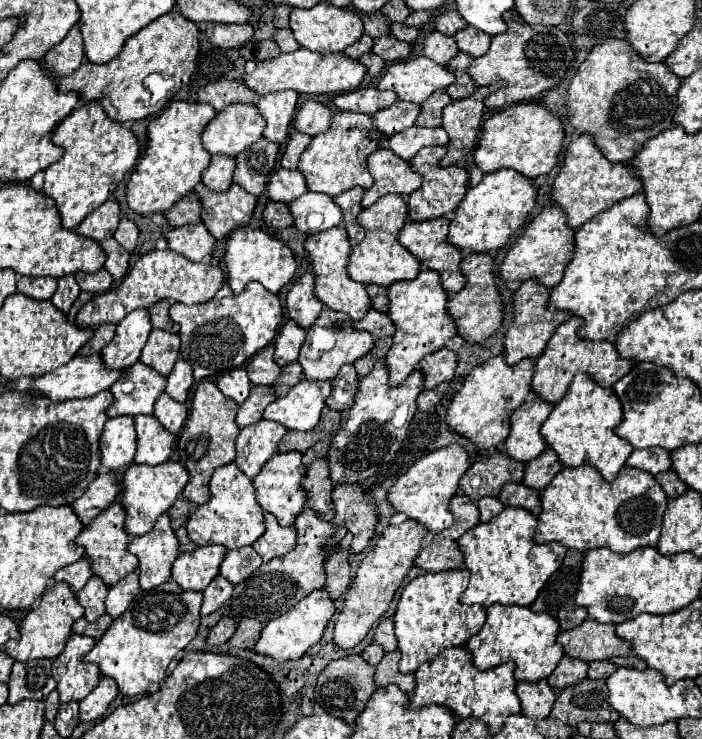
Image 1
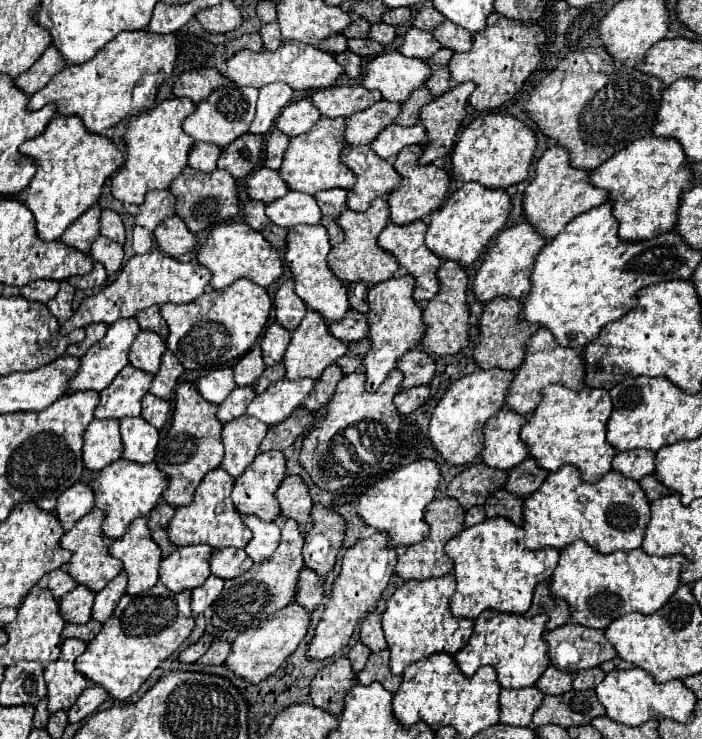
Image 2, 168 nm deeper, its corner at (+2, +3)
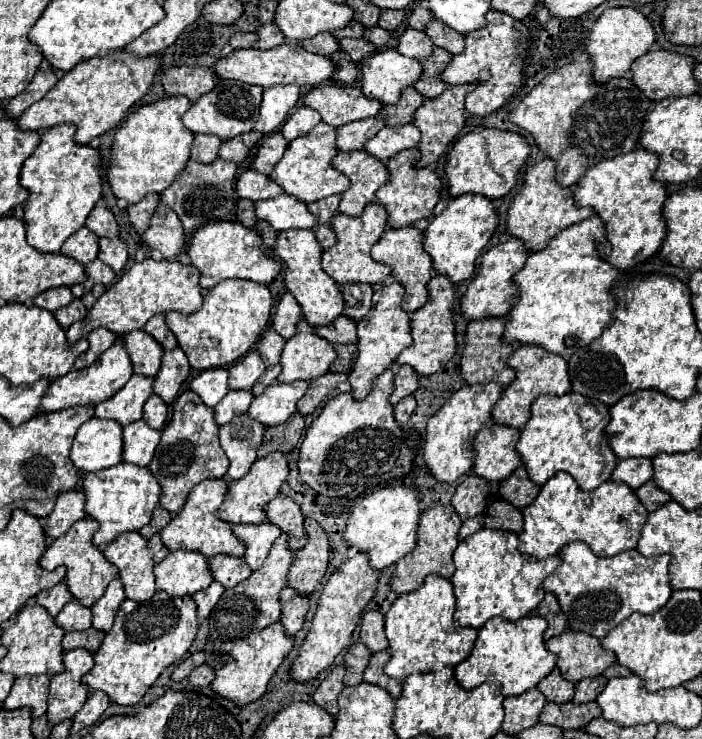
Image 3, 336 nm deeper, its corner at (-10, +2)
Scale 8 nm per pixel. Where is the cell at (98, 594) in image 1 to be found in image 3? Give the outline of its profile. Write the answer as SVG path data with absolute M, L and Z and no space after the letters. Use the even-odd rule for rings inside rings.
M70 600L62 612L56 616L58 626L62 626L66 632L74 630L88 630L92 626L92 608L84 606L80 600Z

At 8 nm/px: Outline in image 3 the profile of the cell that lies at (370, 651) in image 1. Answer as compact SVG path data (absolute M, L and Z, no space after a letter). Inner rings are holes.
M356 642L356 644L350 644L348 648L348 654L344 658L344 666L346 666L346 680L344 684L346 686L356 686L362 682L362 674L370 662L370 650L362 644L362 642Z

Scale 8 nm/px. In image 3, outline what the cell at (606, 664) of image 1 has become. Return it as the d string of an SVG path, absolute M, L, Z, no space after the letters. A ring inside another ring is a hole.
M594 676L594 678L584 678L576 684L576 694L572 702L582 704L582 702L592 702L598 698L598 694L604 690L608 678L606 676Z

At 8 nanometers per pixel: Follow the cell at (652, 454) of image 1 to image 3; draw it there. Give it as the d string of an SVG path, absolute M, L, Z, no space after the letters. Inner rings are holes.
M626 458L626 460L618 460L612 480L624 482L632 490L636 490L648 480L652 480L652 476L654 476L654 468L650 458Z

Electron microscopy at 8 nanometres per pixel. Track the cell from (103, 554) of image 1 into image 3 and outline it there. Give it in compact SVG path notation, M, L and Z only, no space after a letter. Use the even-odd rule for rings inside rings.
M84 518L80 522L76 522L64 536L56 538L46 554L44 554L44 560L42 560L42 566L46 570L54 570L56 566L64 564L66 566L66 586L70 588L70 592L74 594L74 598L82 600L86 606L92 606L102 594L104 590L108 588L108 584L118 578L118 570L116 566L112 566L112 562L106 560L106 556L102 554L102 550L92 542L94 534L98 532L98 522L94 518Z

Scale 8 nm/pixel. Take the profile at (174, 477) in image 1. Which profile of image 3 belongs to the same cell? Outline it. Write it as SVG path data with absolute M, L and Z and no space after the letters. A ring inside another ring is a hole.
M120 462L118 466L98 470L94 474L86 474L84 478L84 494L86 494L86 512L100 522L100 530L94 534L94 544L104 546L116 540L116 536L128 530L140 530L152 520L152 510L156 508L162 486L150 474L148 468L132 466L128 462Z

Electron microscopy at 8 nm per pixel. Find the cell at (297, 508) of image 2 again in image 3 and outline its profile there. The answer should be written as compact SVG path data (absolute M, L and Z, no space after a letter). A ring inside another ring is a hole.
M278 494L266 506L266 514L268 514L268 520L272 524L280 526L282 532L290 534L292 550L300 550L300 548L306 546L308 534L304 532L304 514L302 514L300 506L292 498L288 498L284 494Z

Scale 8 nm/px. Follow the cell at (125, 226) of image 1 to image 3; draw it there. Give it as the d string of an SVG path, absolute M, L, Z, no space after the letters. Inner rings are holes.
M94 206L94 210L90 212L90 216L86 218L86 226L96 232L98 236L108 236L108 238L116 238L120 234L120 228L116 224L116 218L112 214L112 210L108 210L106 206Z

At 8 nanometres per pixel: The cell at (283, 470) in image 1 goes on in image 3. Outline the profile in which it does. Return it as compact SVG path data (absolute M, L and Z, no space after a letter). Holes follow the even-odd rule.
M274 452L274 454L268 454L266 458L256 460L244 478L230 484L228 496L226 496L224 504L220 506L220 518L224 518L226 522L232 522L232 524L248 524L248 522L260 524L260 522L264 522L266 520L264 506L272 498L276 498L276 494L280 492L286 478L288 478L288 462L282 452Z

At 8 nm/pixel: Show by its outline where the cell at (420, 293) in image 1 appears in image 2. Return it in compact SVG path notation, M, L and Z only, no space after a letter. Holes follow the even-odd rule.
M396 275L384 283L368 289L368 339L370 349L362 357L362 373L366 375L366 391L376 391L386 375L396 367L396 361L416 347L424 335L422 309L412 299L414 279L408 275Z

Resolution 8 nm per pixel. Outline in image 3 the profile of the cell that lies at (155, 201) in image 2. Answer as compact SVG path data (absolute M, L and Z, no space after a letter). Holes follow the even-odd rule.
M148 194L144 200L140 200L138 204L128 206L128 214L130 214L130 222L134 224L138 234L144 234L150 226L152 216L156 214L156 206L160 204L160 194Z

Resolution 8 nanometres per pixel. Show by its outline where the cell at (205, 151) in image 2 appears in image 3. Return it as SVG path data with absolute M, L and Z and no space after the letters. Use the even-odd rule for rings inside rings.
M196 134L192 144L192 160L200 164L212 164L214 160L218 160L220 146L222 146L220 138L208 134Z

